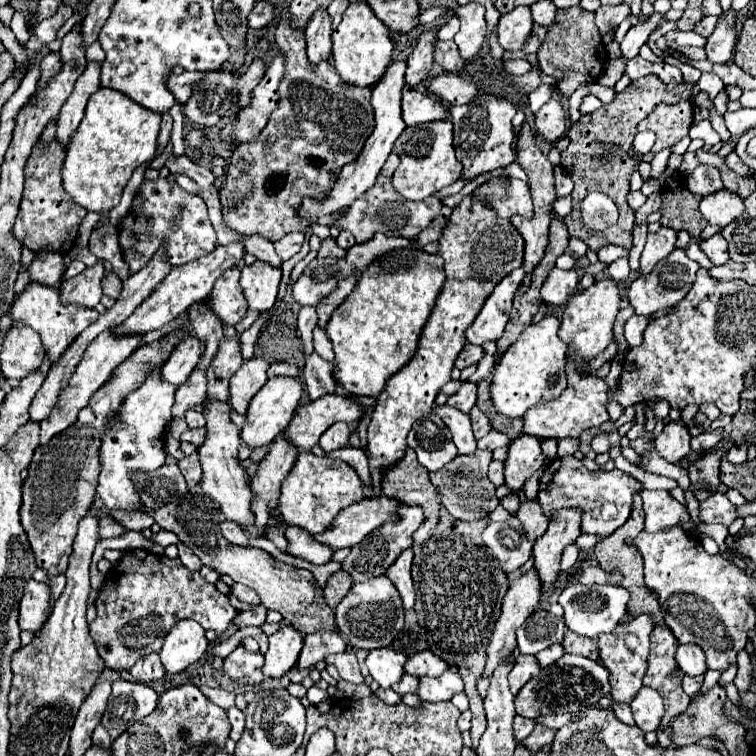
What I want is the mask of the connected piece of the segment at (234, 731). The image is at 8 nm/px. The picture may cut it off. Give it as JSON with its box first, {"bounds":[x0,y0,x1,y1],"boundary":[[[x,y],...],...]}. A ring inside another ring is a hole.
{"bounds":[227,707,245,741],"boundary":[[[231,707],[231,709],[227,709],[227,717],[229,717],[229,723],[231,723],[231,735],[229,737],[235,741],[235,739],[241,737],[241,733],[245,729],[245,715],[243,715],[241,709]]]}

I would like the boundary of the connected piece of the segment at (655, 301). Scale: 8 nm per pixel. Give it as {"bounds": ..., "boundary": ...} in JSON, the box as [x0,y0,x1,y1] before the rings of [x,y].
{"bounds":[627,249,699,315],"boundary":[[[675,249],[669,257],[661,259],[661,263],[657,263],[657,267],[647,277],[635,279],[629,287],[627,299],[629,299],[629,305],[633,307],[635,315],[653,315],[659,309],[677,305],[689,293],[689,287],[693,285],[697,269],[699,269],[699,265],[695,261],[691,261],[683,249]]]}

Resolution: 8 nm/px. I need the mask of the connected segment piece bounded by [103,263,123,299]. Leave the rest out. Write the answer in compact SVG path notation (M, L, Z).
M105 263L105 265L107 265L107 275L105 275L105 279L103 279L103 293L109 295L109 297L113 297L113 299L117 299L123 283L121 283L121 279L119 279L117 275L113 275L111 265L109 265L109 263Z

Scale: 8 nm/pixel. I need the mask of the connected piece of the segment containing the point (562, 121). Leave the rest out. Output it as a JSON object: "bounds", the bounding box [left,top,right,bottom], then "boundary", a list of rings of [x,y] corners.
{"bounds":[535,97,567,143],"boundary":[[[553,97],[535,115],[535,125],[549,143],[555,143],[567,131],[567,119],[567,109],[557,97]]]}

